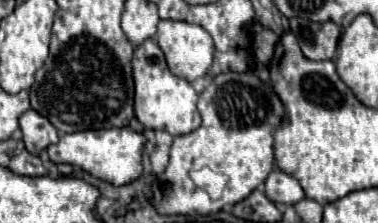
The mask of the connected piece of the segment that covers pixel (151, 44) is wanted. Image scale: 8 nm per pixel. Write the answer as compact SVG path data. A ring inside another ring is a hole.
M144 40L132 56L132 76L134 76L134 112L136 118L152 130L166 130L172 136L188 134L196 130L202 120L196 108L196 92L188 80L182 80L170 72L164 54L154 40Z

